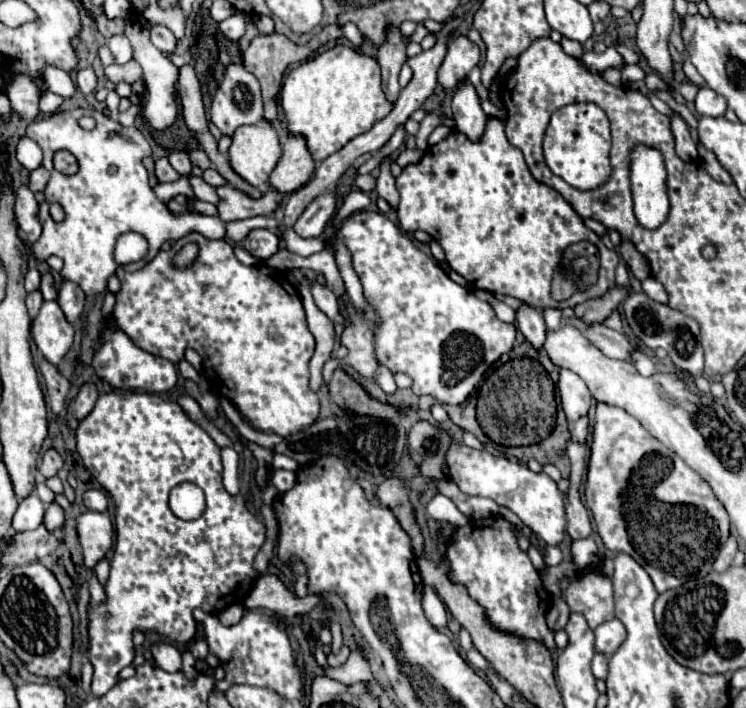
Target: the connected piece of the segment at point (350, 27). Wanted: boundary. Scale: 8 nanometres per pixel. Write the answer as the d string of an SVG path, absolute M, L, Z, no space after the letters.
M347 23L347 25L343 25L341 31L343 31L343 35L345 35L355 47L361 47L361 33L359 33L359 29L357 29L355 23Z

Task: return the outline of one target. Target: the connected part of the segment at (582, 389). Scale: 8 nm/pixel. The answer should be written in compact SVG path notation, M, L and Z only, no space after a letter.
M561 369L561 377L557 385L567 423L575 423L579 417L587 415L591 405L591 393L587 385L581 381L581 377L571 373L569 369Z

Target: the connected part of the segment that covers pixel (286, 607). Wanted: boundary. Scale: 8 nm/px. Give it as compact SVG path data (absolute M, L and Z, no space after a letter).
M261 575L247 599L243 601L245 609L273 609L275 613L283 617L295 617L309 613L317 603L321 603L321 595L307 595L303 599L297 599L275 575Z

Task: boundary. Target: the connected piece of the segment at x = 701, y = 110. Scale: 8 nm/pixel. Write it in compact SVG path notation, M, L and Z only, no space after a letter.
M701 87L697 97L695 97L695 109L699 115L709 115L709 117L721 117L727 109L727 101L717 95L709 87Z

